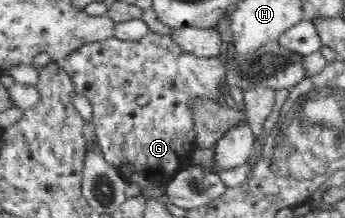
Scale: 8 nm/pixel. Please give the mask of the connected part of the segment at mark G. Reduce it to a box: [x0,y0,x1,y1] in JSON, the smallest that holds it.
[61,31,225,191]

